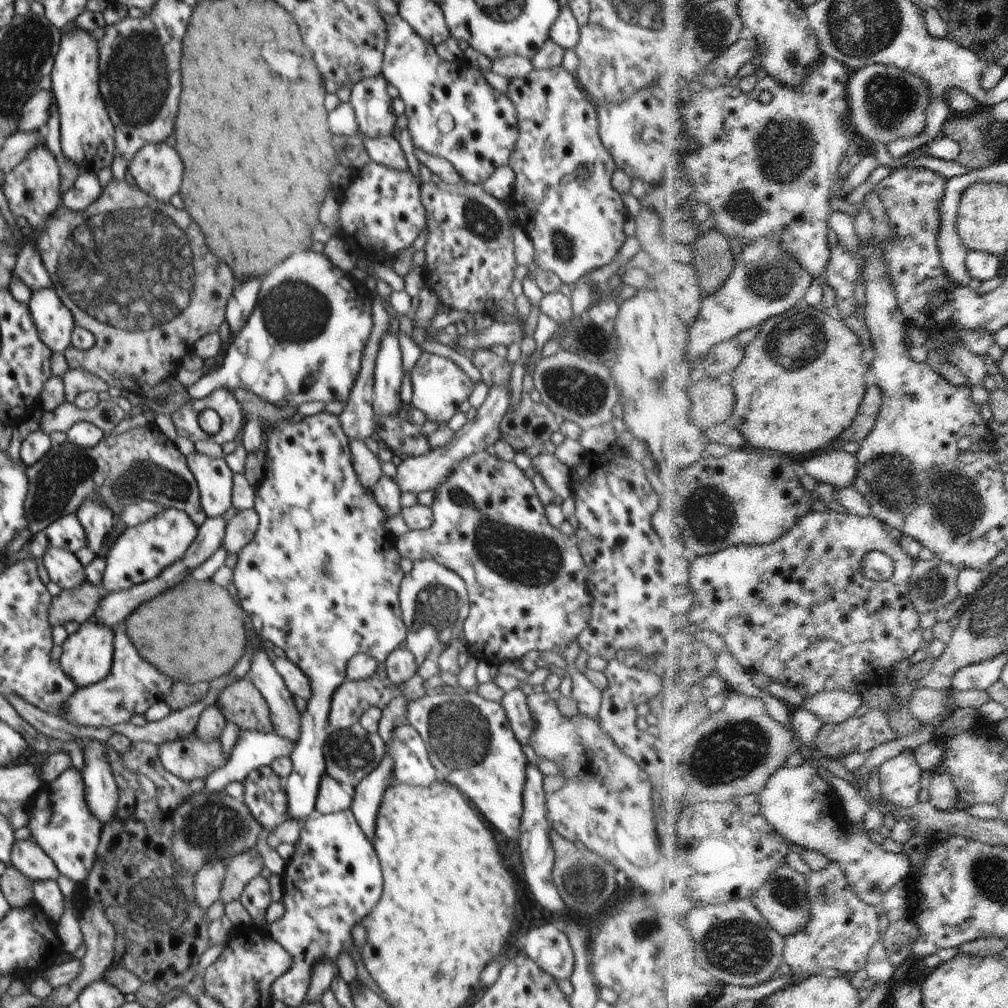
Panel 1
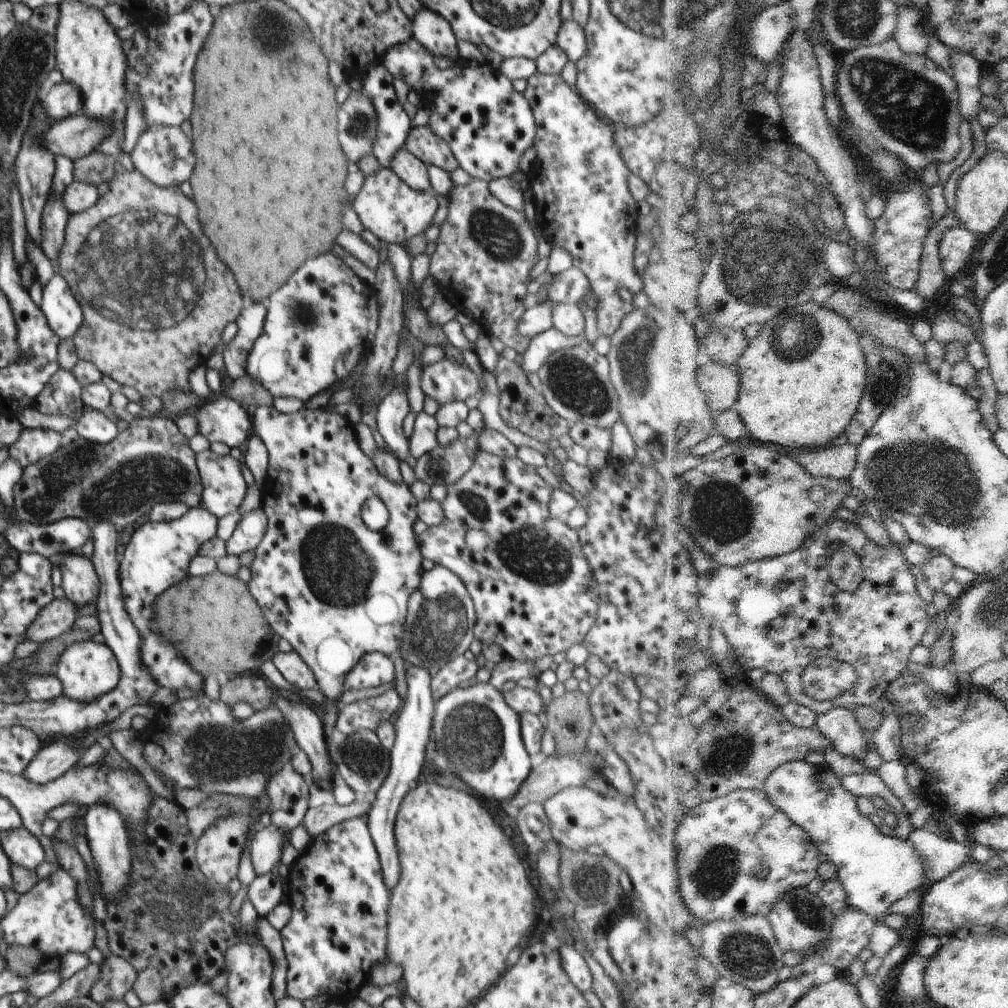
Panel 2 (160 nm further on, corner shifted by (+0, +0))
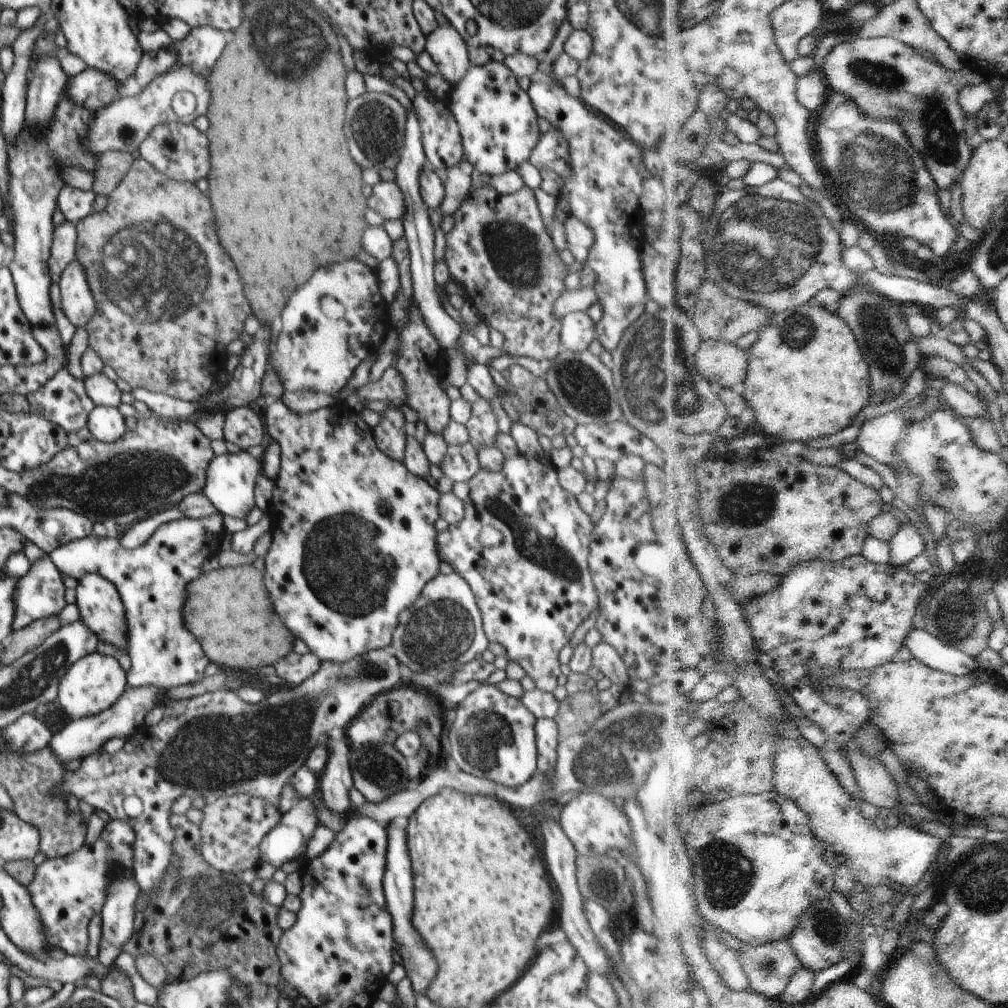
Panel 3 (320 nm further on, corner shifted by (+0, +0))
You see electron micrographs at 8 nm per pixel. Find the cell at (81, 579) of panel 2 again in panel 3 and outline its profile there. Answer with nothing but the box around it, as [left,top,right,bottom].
[75,573,129,653]

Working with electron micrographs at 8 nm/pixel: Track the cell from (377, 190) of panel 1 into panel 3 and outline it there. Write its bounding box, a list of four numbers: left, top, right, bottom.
[368,181,406,220]

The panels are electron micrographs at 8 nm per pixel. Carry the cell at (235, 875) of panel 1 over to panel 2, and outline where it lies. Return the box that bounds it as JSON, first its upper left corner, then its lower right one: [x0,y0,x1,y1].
[249,823,285,876]

